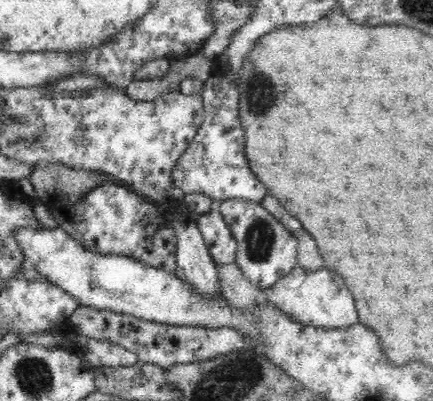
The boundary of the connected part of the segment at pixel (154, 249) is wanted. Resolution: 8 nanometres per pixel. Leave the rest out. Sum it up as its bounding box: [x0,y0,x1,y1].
[140,227,176,271]

